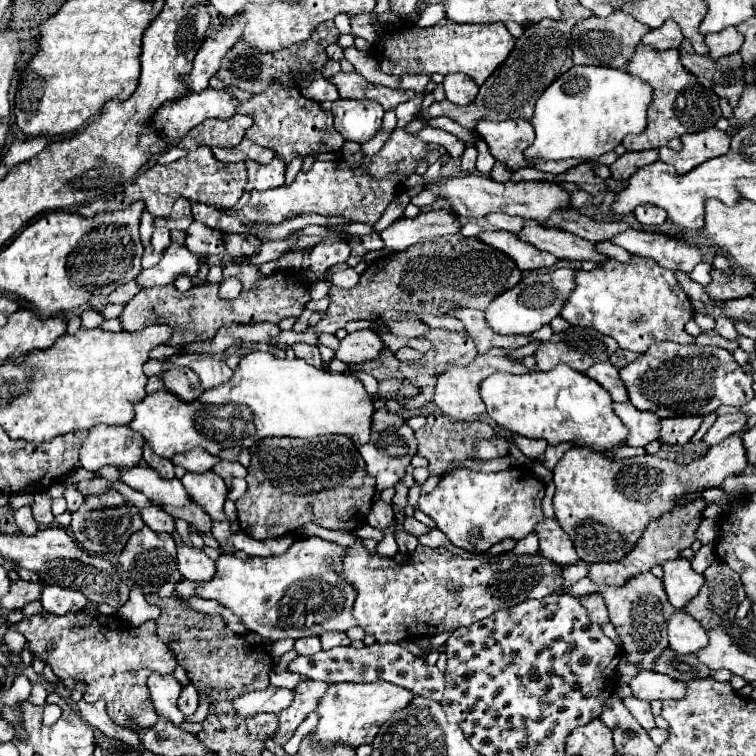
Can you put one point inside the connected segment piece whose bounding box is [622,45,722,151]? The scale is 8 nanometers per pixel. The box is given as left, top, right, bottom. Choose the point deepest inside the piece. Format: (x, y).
(681, 105)

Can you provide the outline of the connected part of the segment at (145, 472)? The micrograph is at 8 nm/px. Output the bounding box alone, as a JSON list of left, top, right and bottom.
[120,467,190,507]

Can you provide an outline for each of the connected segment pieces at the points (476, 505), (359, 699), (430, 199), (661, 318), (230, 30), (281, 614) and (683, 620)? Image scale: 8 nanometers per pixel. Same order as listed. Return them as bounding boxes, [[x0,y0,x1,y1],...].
[[418,467,544,553],[312,681,414,747],[410,190,440,207],[562,255,696,355],[186,15,246,91],[198,537,358,641],[668,611,708,655]]

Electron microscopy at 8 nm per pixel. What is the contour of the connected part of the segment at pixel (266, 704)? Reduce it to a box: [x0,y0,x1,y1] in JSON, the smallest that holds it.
[234,687,294,717]

